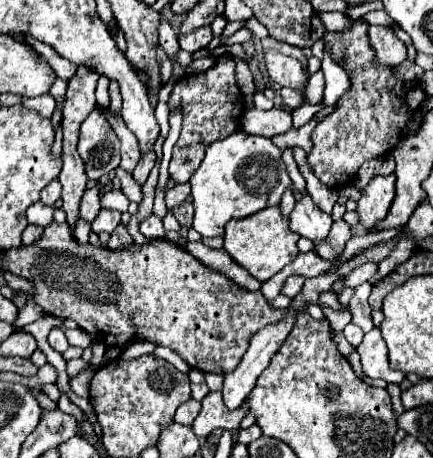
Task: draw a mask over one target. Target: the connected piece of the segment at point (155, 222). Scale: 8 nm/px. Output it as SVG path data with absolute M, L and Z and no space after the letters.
M147 216L141 224L139 224L139 232L147 238L159 238L159 236L165 236L163 232L163 222L161 218L157 216Z

